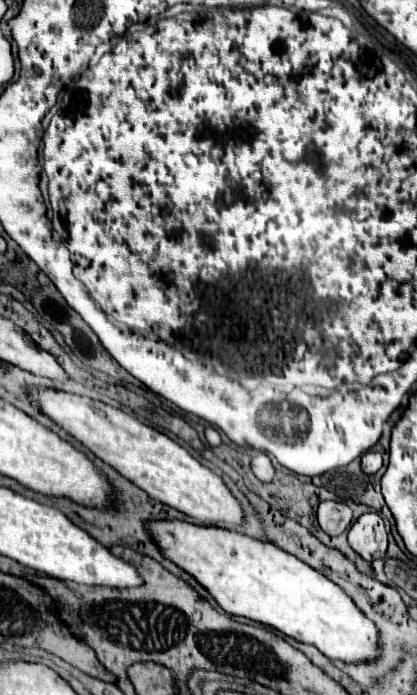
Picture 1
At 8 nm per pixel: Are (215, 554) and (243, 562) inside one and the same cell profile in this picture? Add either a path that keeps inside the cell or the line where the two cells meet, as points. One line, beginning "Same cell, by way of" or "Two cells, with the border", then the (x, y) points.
Same cell, by way of (229, 560)

